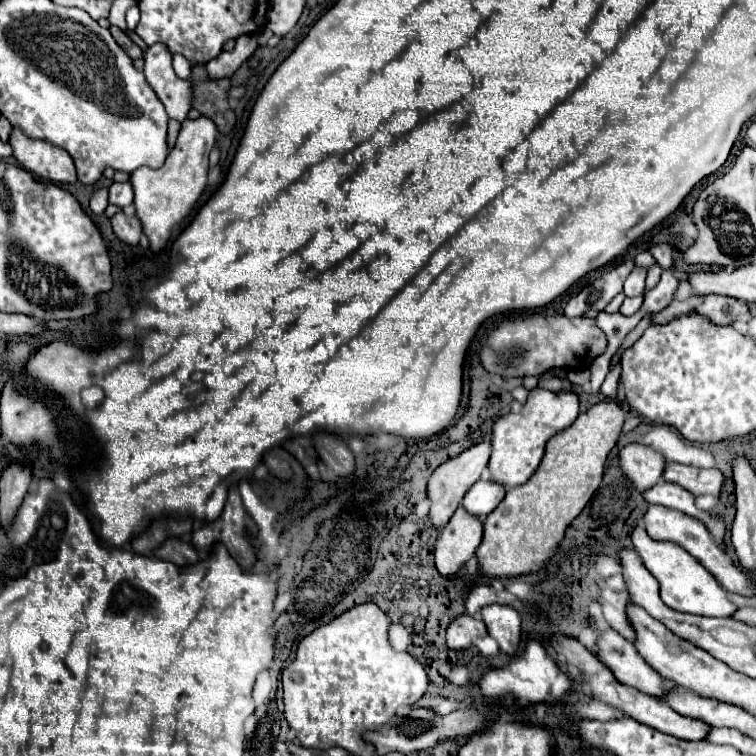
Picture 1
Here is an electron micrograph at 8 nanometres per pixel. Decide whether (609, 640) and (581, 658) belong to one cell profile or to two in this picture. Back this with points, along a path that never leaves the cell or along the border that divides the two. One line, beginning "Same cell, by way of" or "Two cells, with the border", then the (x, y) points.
Two cells, with the border (595, 652), (598, 659), (603, 661), (604, 665), (607, 665), (624, 685), (629, 685), (634, 689), (639, 689), (642, 693), (660, 698)

